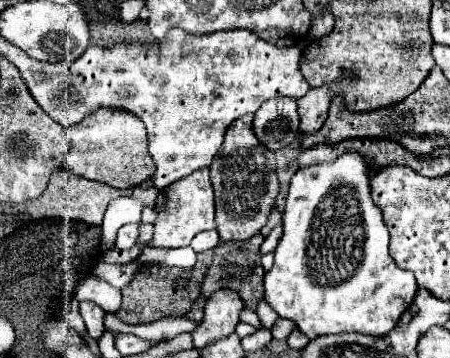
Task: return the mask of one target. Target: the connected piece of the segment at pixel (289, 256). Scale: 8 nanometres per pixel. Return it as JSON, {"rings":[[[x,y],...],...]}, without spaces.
{"rings":[[[358,150],[344,152],[332,162],[312,164],[294,172],[284,208],[284,236],[274,252],[274,266],[264,276],[266,302],[278,316],[294,320],[308,336],[360,332],[368,336],[388,334],[410,308],[418,284],[412,272],[396,266],[388,254],[388,228],[382,220],[382,210],[372,202],[370,172],[372,160]]]}

